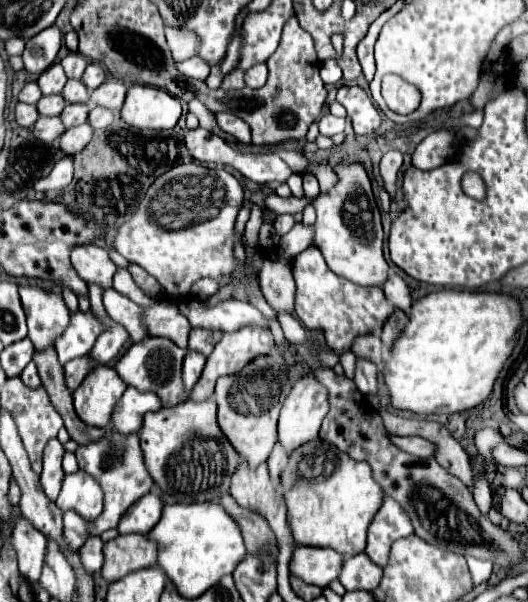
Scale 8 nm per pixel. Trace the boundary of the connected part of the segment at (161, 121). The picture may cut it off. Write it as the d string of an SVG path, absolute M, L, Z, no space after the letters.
M133 84L127 90L127 98L121 108L121 118L133 128L163 130L175 128L181 112L181 102L165 90Z

